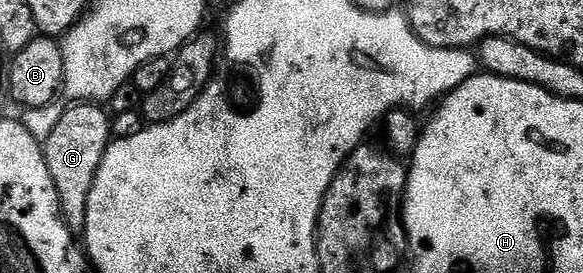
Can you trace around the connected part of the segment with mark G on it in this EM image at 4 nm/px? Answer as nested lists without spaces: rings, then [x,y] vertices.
[[[99,104],[68,105],[64,116],[57,122],[57,128],[41,143],[49,176],[53,176],[53,184],[57,188],[63,219],[73,232],[87,229],[89,192],[93,192],[97,172],[113,142],[111,119],[112,115]]]

